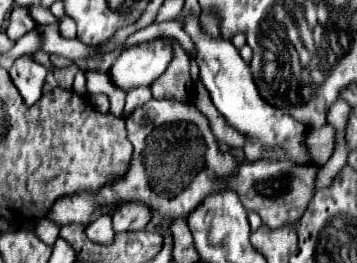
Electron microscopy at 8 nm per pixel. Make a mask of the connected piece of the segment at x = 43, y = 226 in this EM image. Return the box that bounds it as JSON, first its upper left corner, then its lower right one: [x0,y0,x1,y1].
[35,220,60,247]

